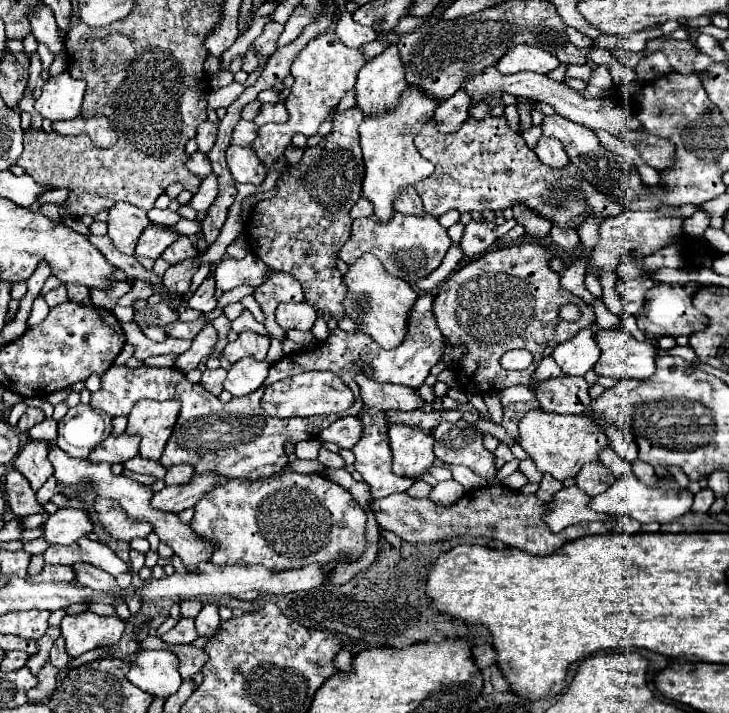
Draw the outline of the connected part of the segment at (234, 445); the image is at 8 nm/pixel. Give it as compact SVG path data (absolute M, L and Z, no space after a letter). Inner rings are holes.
M113 365L101 375L101 389L91 393L91 405L109 413L111 417L129 415L135 401L141 397L149 399L177 399L181 401L181 413L175 423L173 435L159 459L163 467L175 463L195 465L195 473L219 471L225 477L243 479L263 479L279 473L287 465L285 443L287 441L307 441L319 437L319 433L337 421L341 415L317 415L317 417L271 417L261 409L263 391L255 391L247 397L233 397L229 403L221 403L215 395L205 391L199 383L193 385L177 369L165 367L137 367L129 369L125 365Z

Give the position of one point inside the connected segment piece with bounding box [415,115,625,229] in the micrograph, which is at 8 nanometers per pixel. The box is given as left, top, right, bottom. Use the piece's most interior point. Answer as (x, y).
(484, 165)

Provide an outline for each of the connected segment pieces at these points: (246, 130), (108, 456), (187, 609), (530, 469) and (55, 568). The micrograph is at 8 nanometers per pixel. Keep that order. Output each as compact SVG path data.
M241 119L241 121L237 123L237 127L235 127L235 131L233 131L231 143L241 145L241 147L249 147L249 145L255 141L257 133L259 133L259 127L257 127L255 123Z
M123 433L123 435L111 435L107 437L107 441L103 441L101 445L97 445L93 451L91 451L91 461L105 461L105 463L123 463L131 457L137 455L137 449L139 449L139 437L137 435L129 435L129 433Z
M185 599L181 601L181 617L197 617L203 603L197 599Z
M525 459L525 461L521 461L519 469L523 471L523 475L525 475L531 483L539 483L539 481L541 481L541 477L543 477L543 473L535 467L533 459Z
M45 565L45 569L37 575L31 577L27 581L73 581L75 579L75 571L73 567L65 567L65 565Z

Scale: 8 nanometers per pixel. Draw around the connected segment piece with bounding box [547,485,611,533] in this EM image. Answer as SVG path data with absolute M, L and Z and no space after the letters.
M577 485L563 487L555 499L549 503L551 513L547 513L547 525L551 531L559 533L567 525L581 523L581 521L607 521L611 515L597 513L589 507L591 495L581 491Z

